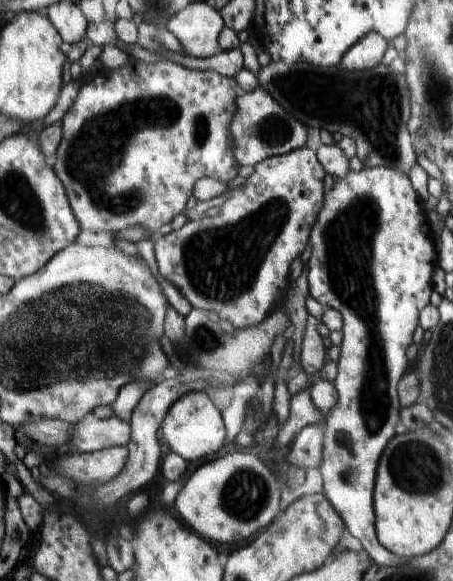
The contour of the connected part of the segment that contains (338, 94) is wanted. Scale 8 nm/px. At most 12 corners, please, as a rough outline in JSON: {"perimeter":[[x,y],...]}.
{"perimeter":[[271,61],[258,87],[363,168],[415,166],[398,65]]}

